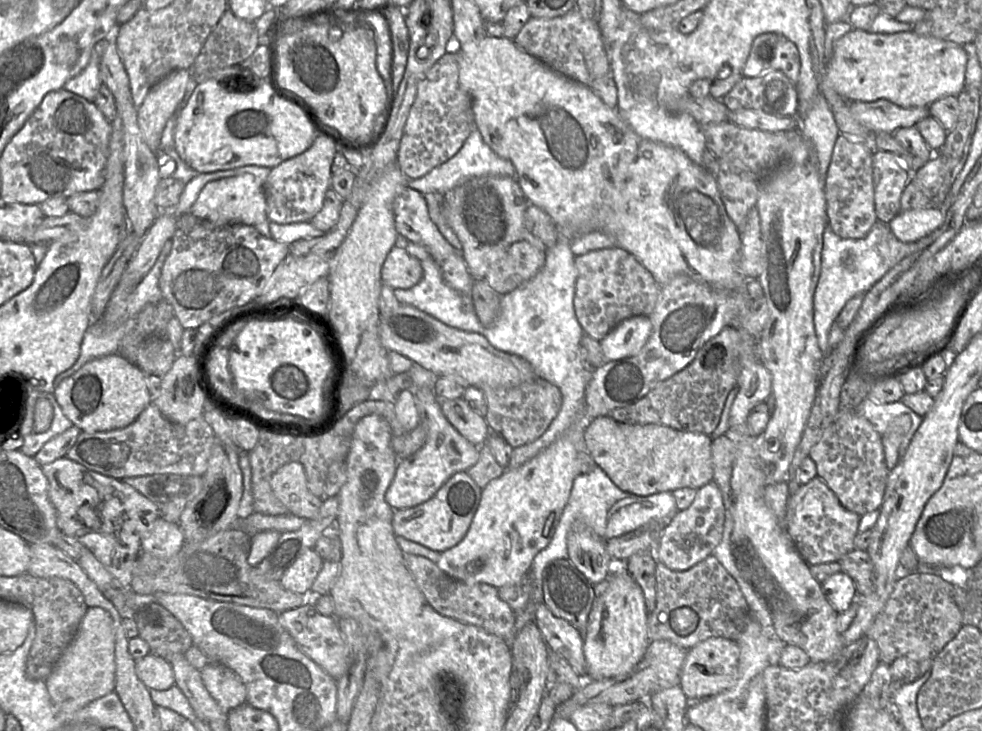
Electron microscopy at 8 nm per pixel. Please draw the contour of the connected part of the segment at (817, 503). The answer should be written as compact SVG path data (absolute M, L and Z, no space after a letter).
M816 476L790 498L792 520L786 531L808 565L838 562L854 550L860 516L844 508L830 488Z

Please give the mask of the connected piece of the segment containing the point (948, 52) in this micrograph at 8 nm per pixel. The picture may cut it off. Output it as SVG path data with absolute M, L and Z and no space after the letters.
M852 28L835 42L827 77L834 90L849 101L885 99L905 108L928 107L942 97L957 97L964 86L966 65L963 45L954 42L913 31L877 34Z

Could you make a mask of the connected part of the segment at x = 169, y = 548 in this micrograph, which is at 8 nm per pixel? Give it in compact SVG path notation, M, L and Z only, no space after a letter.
M159 516L142 542L142 551L166 559L177 554L183 544L180 524L168 522Z

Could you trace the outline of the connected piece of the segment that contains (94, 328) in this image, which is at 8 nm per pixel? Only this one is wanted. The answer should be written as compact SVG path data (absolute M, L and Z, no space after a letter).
M169 240L164 244L152 268L133 291L122 291L122 288L114 289L103 316L99 320L89 324L82 340L80 354L76 362L69 369L62 372L55 378L54 388L62 380L78 371L87 362L109 354L119 353L120 342L123 337L134 328L136 317L139 312L144 308L145 305L157 303L163 299L159 286L159 279L163 264L169 255L171 248L172 241Z

